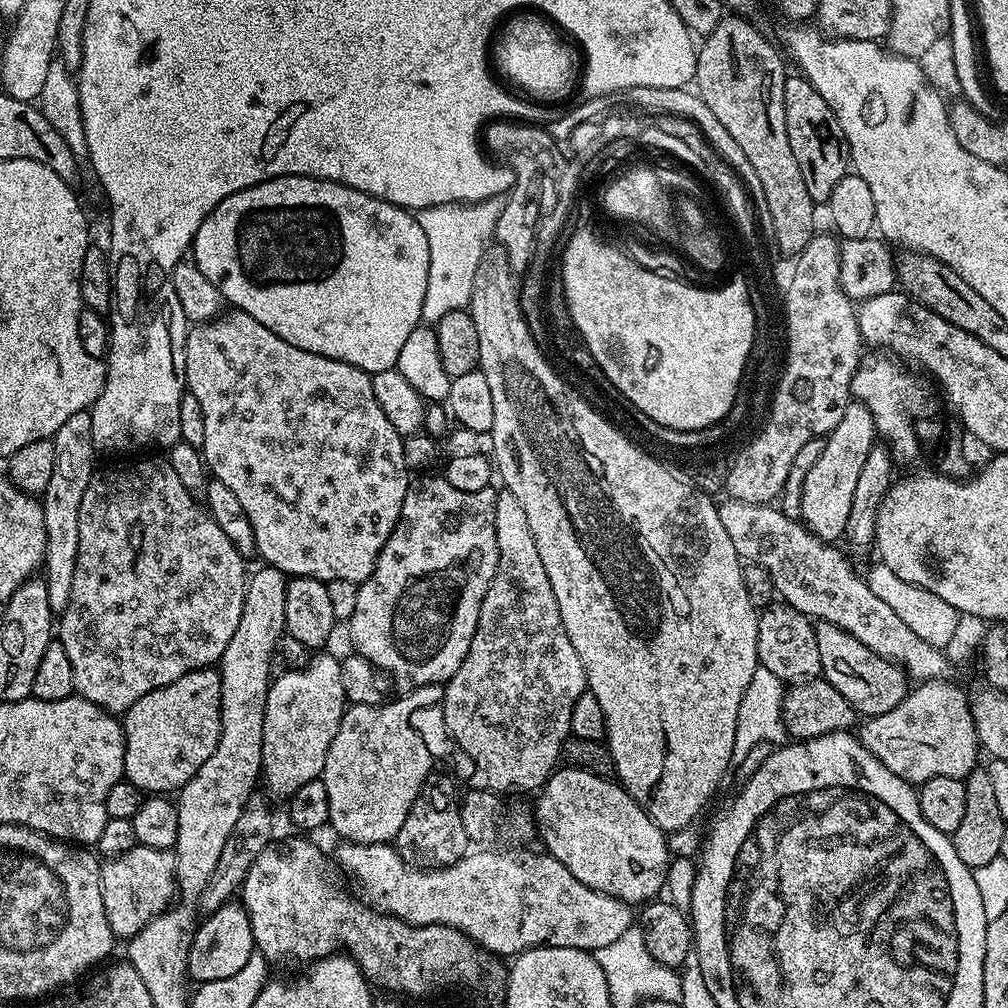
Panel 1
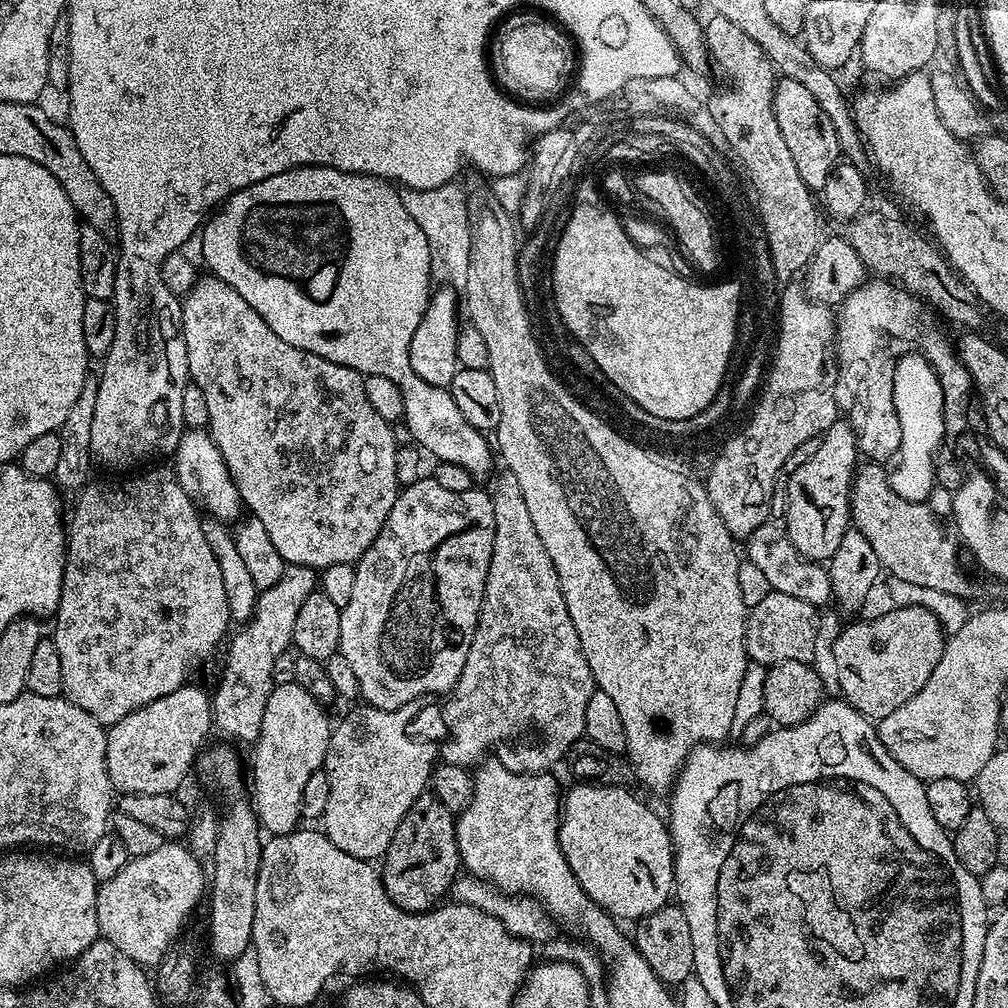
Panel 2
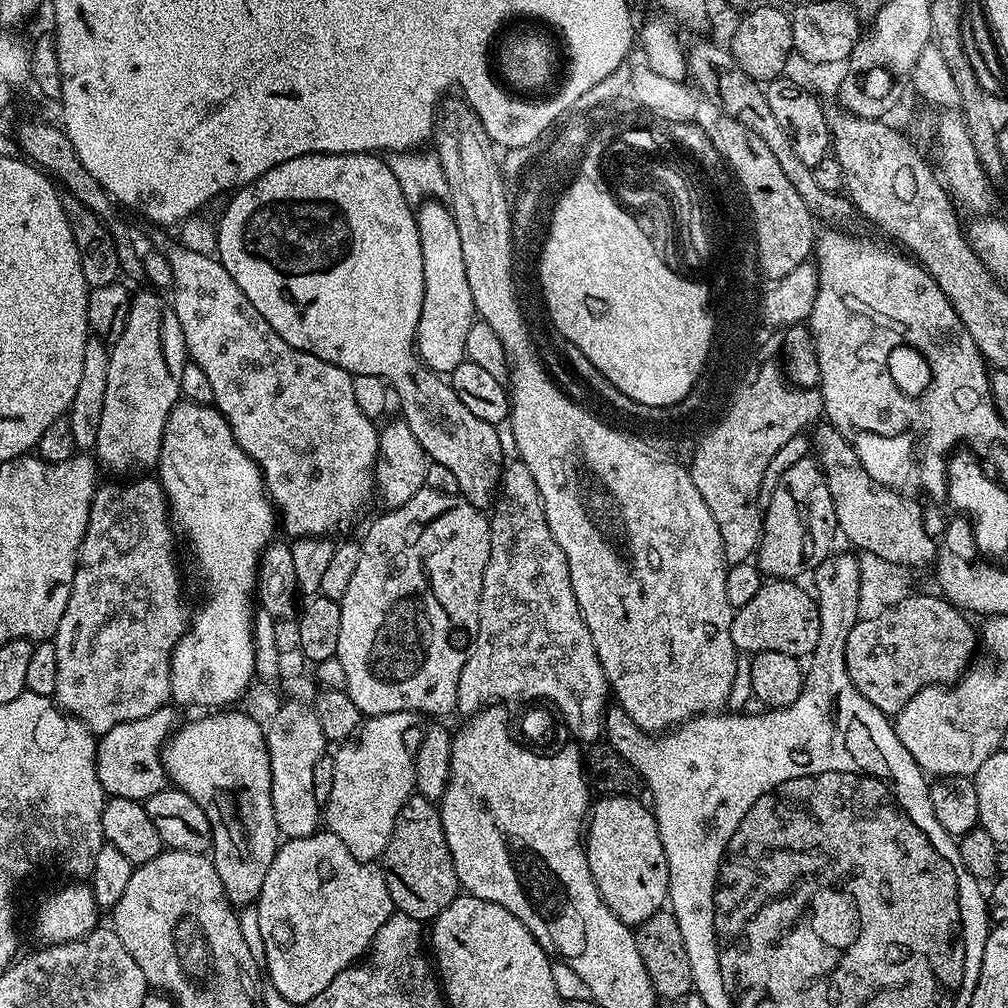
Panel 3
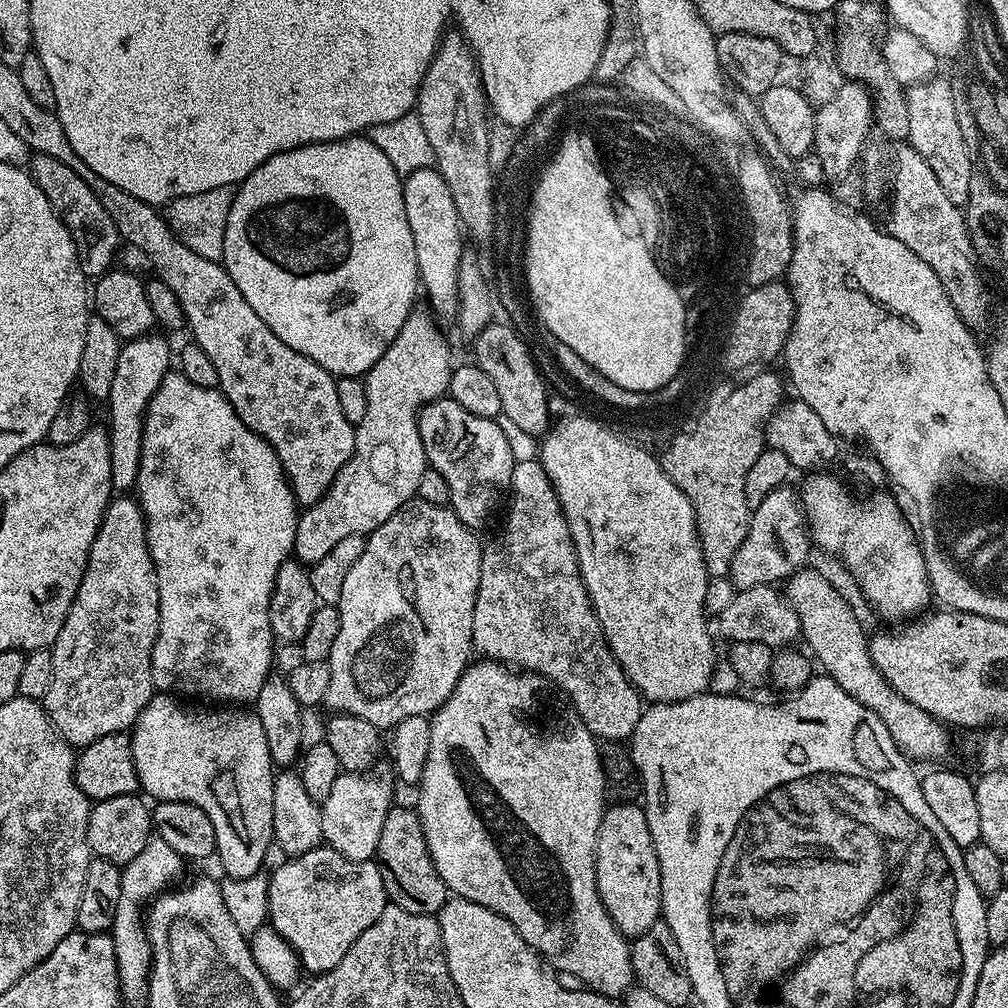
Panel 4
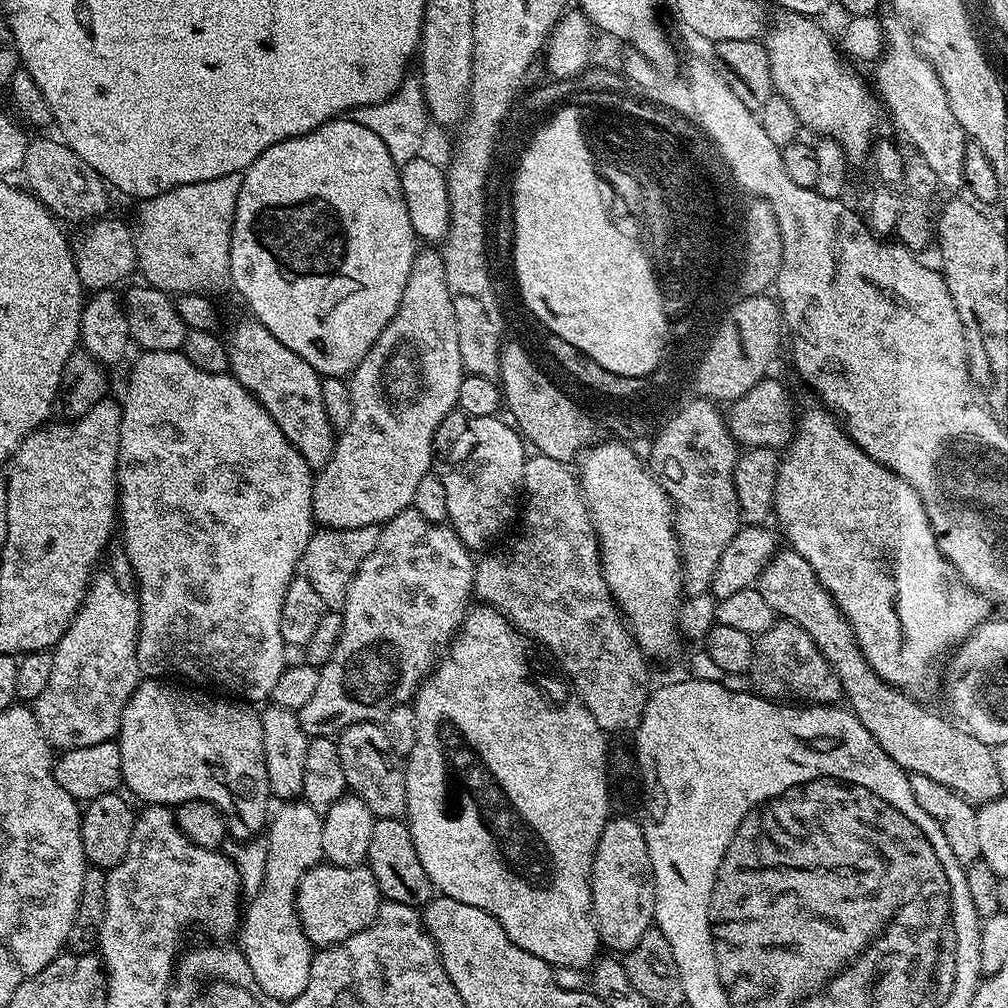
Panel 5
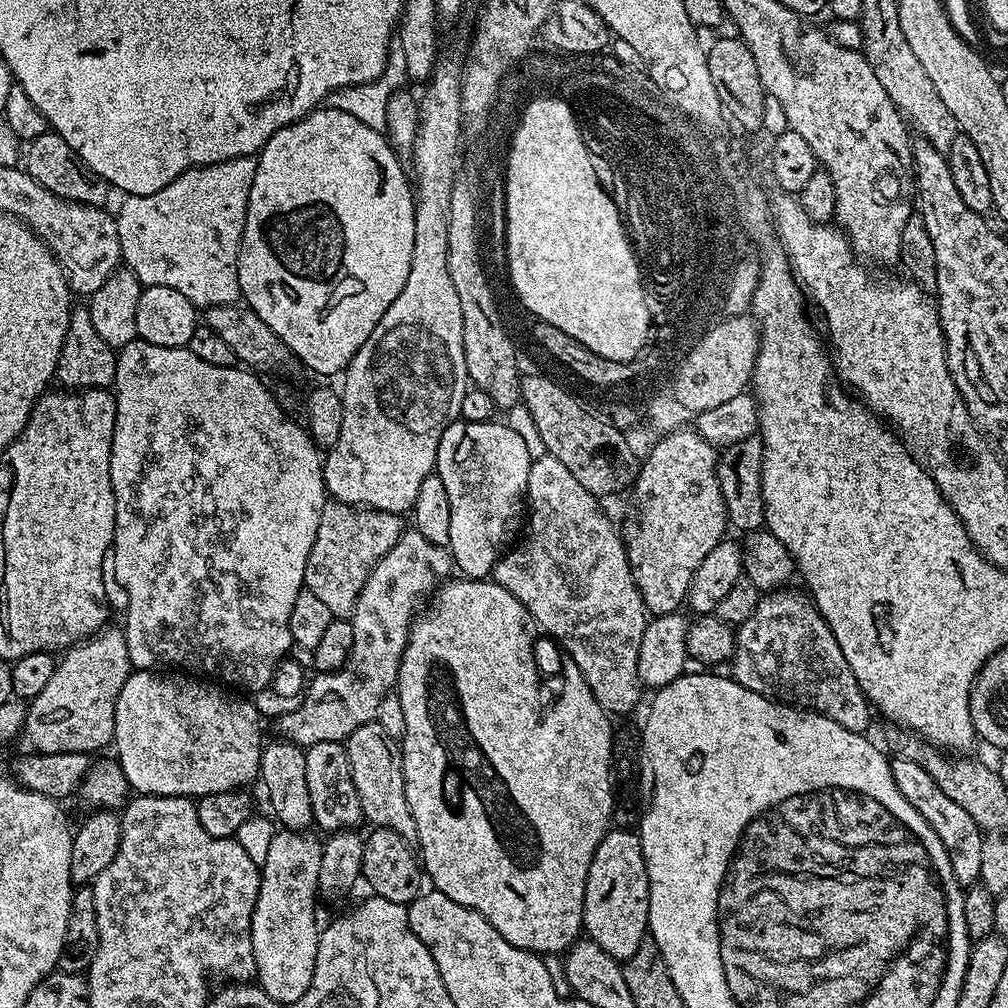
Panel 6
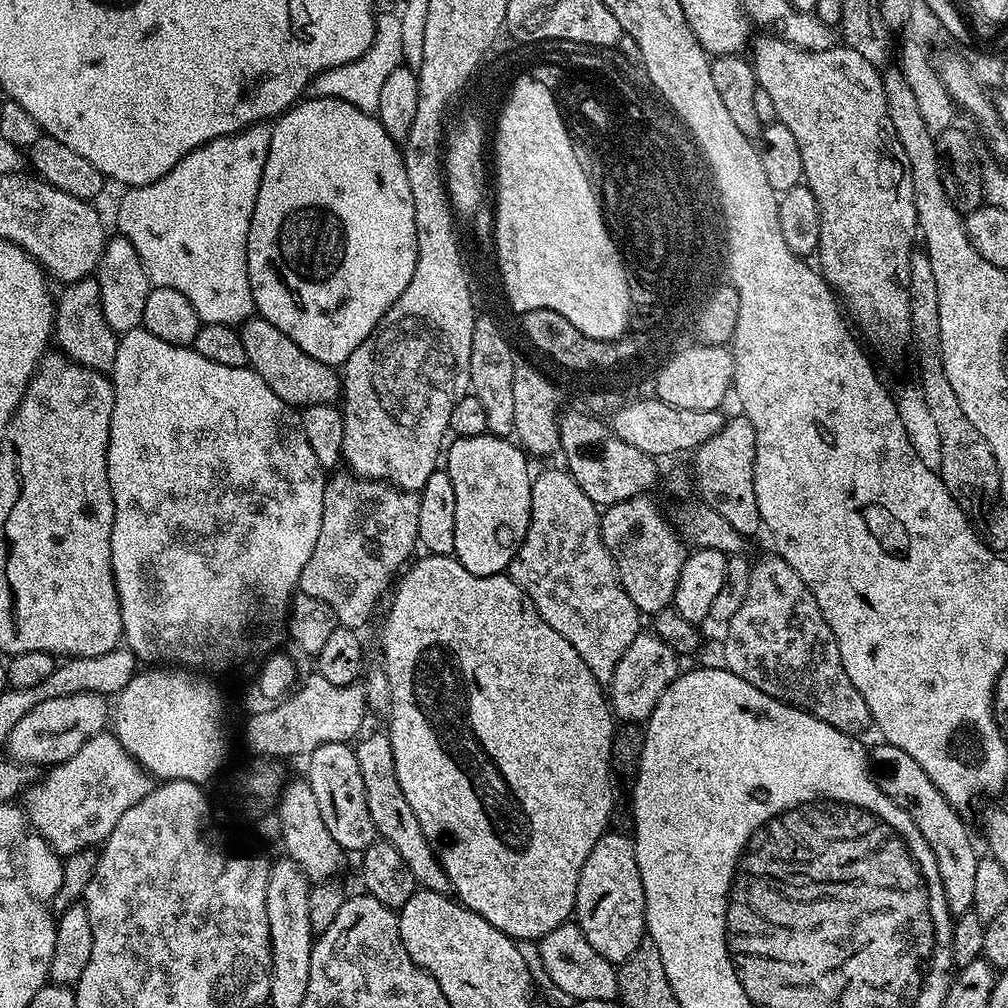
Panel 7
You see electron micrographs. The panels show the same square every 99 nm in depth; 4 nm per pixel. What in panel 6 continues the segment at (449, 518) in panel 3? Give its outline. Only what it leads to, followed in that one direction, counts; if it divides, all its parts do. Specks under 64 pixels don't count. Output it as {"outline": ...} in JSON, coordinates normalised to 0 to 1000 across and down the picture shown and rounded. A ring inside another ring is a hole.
{"outline":[[[412,526],[400,528],[397,537],[369,563],[369,568],[363,575],[363,581],[359,583],[359,589],[355,589],[355,597],[347,612],[351,621],[351,641],[347,641],[347,653],[334,667],[311,670],[310,680],[307,681],[306,688],[301,688],[296,704],[288,704],[288,708],[273,715],[274,722],[278,725],[275,727],[281,733],[297,738],[304,744],[315,736],[344,735],[345,730],[355,724],[355,720],[370,717],[379,692],[386,690],[393,682],[399,649],[403,645],[405,626],[409,623],[411,612],[449,567],[448,549],[441,541],[426,538]]]}

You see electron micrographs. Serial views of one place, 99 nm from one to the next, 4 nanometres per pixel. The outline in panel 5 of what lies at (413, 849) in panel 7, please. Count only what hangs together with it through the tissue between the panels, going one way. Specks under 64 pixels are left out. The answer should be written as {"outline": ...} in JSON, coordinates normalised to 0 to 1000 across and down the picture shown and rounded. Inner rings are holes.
{"outline":[[[373,716],[352,718],[336,727],[333,739],[335,740],[335,748],[339,752],[339,768],[343,768],[343,776],[348,789],[355,791],[369,806],[372,813],[398,813],[405,804],[405,797],[403,796],[403,768],[401,767],[403,754],[395,744],[391,744],[391,740],[385,731],[384,721],[378,720]]]}

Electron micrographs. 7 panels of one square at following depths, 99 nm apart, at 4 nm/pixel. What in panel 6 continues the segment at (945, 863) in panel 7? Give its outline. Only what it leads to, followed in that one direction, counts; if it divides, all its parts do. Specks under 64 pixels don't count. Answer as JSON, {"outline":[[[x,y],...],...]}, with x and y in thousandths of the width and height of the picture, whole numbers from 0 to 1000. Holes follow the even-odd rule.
{"outline":[[[889,750],[884,755],[884,760],[887,777],[891,780],[891,784],[895,784],[895,792],[899,792],[899,796],[903,796],[903,800],[907,800],[907,804],[911,804],[911,808],[915,808],[915,812],[919,812],[919,815],[927,823],[927,827],[931,827],[931,831],[942,851],[942,859],[946,863],[948,874],[953,879],[963,879],[969,876],[974,863],[974,835],[977,826],[973,825],[972,820],[966,815],[966,812],[962,812],[962,808],[958,808],[958,804],[954,804],[954,800],[950,800],[950,796],[945,796],[931,781],[931,776],[927,776],[927,772],[923,772],[923,768],[919,768],[919,764],[915,764],[915,760],[911,760],[911,756],[903,756],[903,752]]]}

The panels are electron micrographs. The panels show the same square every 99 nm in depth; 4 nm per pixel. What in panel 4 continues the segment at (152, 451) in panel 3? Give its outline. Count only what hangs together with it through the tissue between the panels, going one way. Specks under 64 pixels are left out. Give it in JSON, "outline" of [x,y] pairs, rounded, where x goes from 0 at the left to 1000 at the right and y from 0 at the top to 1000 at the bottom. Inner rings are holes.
{"outline":[[[148,331],[139,334],[138,337],[128,337],[120,344],[117,351],[117,367],[113,367],[113,383],[109,383],[109,391],[105,398],[107,404],[107,438],[109,438],[109,478],[116,489],[123,490],[134,485],[135,474],[137,472],[137,462],[139,461],[139,451],[141,450],[141,427],[143,426],[143,409],[147,406],[149,395],[157,387],[161,375],[166,373],[169,362],[173,357],[173,345],[166,341],[161,334],[156,331]]]}

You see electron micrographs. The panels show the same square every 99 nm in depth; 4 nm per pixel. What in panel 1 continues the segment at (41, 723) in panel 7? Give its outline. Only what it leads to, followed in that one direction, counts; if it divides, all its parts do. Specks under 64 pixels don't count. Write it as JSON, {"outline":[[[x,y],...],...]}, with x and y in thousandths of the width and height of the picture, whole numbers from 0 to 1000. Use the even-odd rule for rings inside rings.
{"outline":[[[166,455],[139,456],[136,460],[125,461],[124,464],[107,464],[104,468],[96,467],[89,474],[89,482],[85,482],[85,490],[81,490],[81,506],[77,506],[77,558],[73,558],[73,578],[69,580],[69,597],[58,615],[58,634],[60,640],[65,645],[65,650],[69,652],[69,661],[73,665],[74,689],[79,690],[83,694],[93,696],[95,700],[104,702],[109,707],[122,708],[126,706],[129,700],[133,700],[133,696],[137,696],[137,692],[141,692],[141,688],[149,688],[149,685],[157,685],[161,681],[169,681],[169,677],[177,677],[177,673],[181,673],[181,669],[188,669],[197,663],[213,660],[217,656],[219,649],[224,645],[224,641],[228,641],[228,633],[232,633],[232,625],[236,625],[236,613],[240,613],[242,585],[244,582],[242,560],[244,560],[243,553],[236,550],[236,546],[232,544],[232,538],[228,538],[228,534],[224,534],[220,522],[216,522],[216,518],[212,518],[210,509],[206,507],[205,503],[195,499],[186,488],[185,483],[181,482],[180,475],[174,470]]]}

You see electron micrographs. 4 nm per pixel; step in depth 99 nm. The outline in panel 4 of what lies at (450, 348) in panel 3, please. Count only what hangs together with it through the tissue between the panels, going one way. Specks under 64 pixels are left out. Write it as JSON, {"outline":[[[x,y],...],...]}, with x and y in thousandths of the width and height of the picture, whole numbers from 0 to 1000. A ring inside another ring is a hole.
{"outline":[[[432,166],[409,170],[400,180],[400,200],[411,237],[418,285],[420,289],[423,288],[428,302],[426,305],[432,314],[438,318],[447,318],[453,310],[453,270],[460,253],[460,230],[453,205],[450,204],[449,192]]]}

